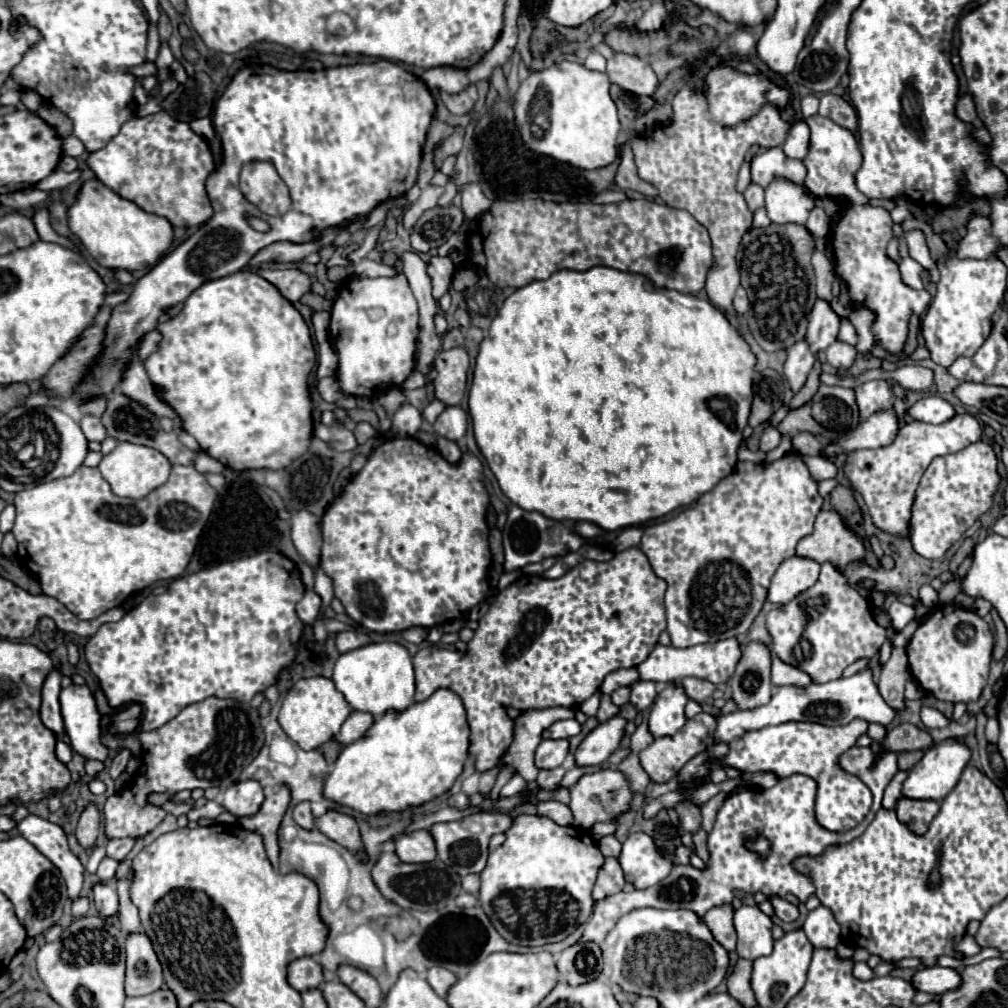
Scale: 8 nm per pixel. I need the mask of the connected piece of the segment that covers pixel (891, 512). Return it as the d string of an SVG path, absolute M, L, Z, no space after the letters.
M964 413L954 415L946 423L930 425L922 421L906 423L892 445L880 449L858 449L850 451L844 461L844 477L850 481L852 489L866 501L872 523L894 537L910 535L912 505L916 499L916 489L922 473L932 463L934 457L956 453L982 437L982 425L976 417Z

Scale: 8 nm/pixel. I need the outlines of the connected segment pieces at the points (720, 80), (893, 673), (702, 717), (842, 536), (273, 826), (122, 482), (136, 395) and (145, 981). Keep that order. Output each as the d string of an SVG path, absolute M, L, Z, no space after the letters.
M716 65L704 75L704 85L706 85L706 101L710 115L720 127L734 127L740 123L746 123L752 119L764 105L774 105L776 109L784 109L790 103L790 89L784 85L778 85L776 81L768 79L762 73L746 75L740 73L734 67L728 65Z
M914 623L906 627L902 633L896 633L896 647L892 649L892 657L882 667L882 675L878 681L880 695L894 711L904 711L904 683L910 677L908 657L906 657L906 645L912 635Z
M698 713L696 717L688 719L686 725L676 733L676 735L670 735L670 737L658 737L650 747L646 747L642 753L640 753L640 763L642 767L646 769L646 773L650 775L652 781L656 783L666 783L670 781L672 777L678 775L678 771L684 767L684 763L688 763L688 759L692 759L694 755L698 755L700 751L706 751L712 747L712 735L716 731L716 719L710 715L710 713Z
M820 511L812 535L798 543L796 555L808 555L816 563L830 561L844 569L850 561L864 559L864 545L850 529L846 529L836 511Z
M280 787L264 799L256 815L238 819L240 827L244 827L246 831L254 831L262 837L264 849L274 869L278 869L278 827L288 809L288 803L290 803L288 787Z
M120 443L110 455L102 457L98 465L102 477L110 483L112 493L118 497L130 497L130 499L142 499L152 489L164 485L170 475L170 467L172 465L160 451L144 445L134 445L134 443Z
M140 361L128 363L118 389L120 389L122 395L140 403L142 407L146 407L156 417L176 417L176 413L158 399L152 383L148 381L144 365Z
M146 935L126 937L126 995L148 995L164 985L162 967Z

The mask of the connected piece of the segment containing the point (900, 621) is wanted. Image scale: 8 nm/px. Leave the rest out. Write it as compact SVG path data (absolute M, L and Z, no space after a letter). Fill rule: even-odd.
M892 601L892 605L890 605L888 613L890 613L892 625L894 625L894 629L896 629L896 631L902 631L902 629L906 627L906 623L908 623L908 621L912 621L912 619L914 619L914 615L916 615L914 607L904 605L904 603L900 603L900 601Z

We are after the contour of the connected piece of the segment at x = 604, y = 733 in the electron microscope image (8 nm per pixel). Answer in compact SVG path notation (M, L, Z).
M612 717L588 733L574 753L576 767L600 767L618 749L624 727L626 721L622 717Z

